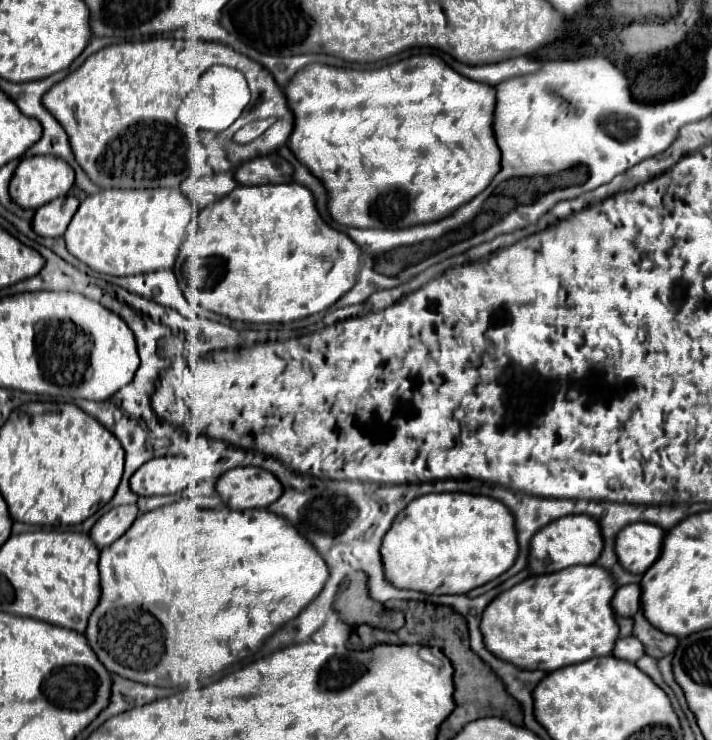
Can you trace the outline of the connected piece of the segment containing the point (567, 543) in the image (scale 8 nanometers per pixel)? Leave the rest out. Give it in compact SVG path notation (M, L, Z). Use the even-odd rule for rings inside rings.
M571 514L571 518L559 518L559 522L551 522L551 526L545 526L535 534L531 540L529 566L533 574L551 574L577 564L593 564L601 552L603 536L599 534L599 522L587 518L587 514Z

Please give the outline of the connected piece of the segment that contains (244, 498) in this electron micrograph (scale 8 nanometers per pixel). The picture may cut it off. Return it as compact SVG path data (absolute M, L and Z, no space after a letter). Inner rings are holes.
M243 466L227 470L217 480L217 494L231 506L231 510L267 508L283 494L283 486L279 478L267 470Z

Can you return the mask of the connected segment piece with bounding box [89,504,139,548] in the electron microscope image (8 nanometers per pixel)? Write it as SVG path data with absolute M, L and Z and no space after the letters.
M135 504L117 506L97 520L97 524L91 528L89 536L99 548L105 548L105 546L113 544L115 540L119 540L125 534L125 530L131 528L131 524L135 522L137 516L139 516L139 508Z

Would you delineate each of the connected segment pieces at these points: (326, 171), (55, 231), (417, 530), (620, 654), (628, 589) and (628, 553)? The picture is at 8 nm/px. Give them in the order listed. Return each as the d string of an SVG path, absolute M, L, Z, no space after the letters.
M419 54L379 70L351 70L351 68L335 68L327 64L311 64L299 70L295 78L291 78L291 82L285 88L285 96L295 116L295 128L289 138L289 146L299 158L299 162L303 162L325 184L329 192L327 208L337 224L351 226L351 228L407 228L415 224L435 222L453 214L463 204L471 202L479 192L483 192L489 186L489 182L501 170L501 150L495 142L495 132L491 126L493 112L495 112L495 88L457 74L439 56Z
M75 196L55 198L35 212L33 230L39 236L49 236L49 238L63 236L77 208L79 208L79 200Z
M443 492L427 494L413 500L393 522L391 530L383 538L381 556L387 578L403 590L417 590L427 594L467 594L469 590L483 586L503 572L507 572L519 556L519 540L515 534L515 518L503 502L487 498L483 494Z
M627 636L627 638L619 638L613 650L613 656L627 660L627 662L637 662L643 656L643 646L639 646L639 642L635 642L635 636Z
M639 584L621 586L613 596L613 606L617 616L635 616L641 608L641 586Z
M635 522L617 534L619 562L633 574L645 574L661 556L665 530L649 522Z

